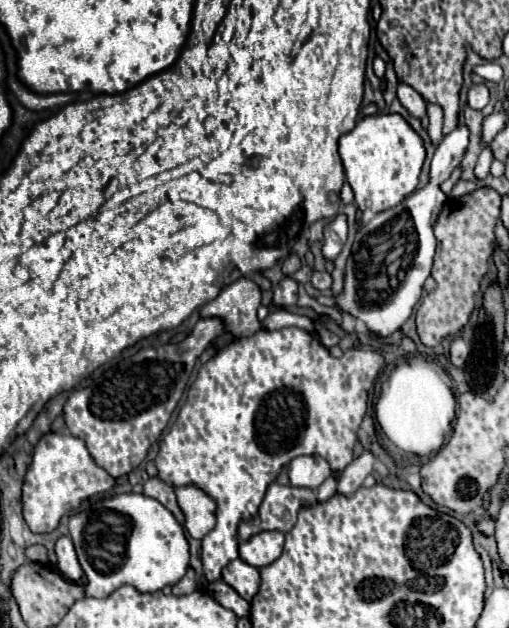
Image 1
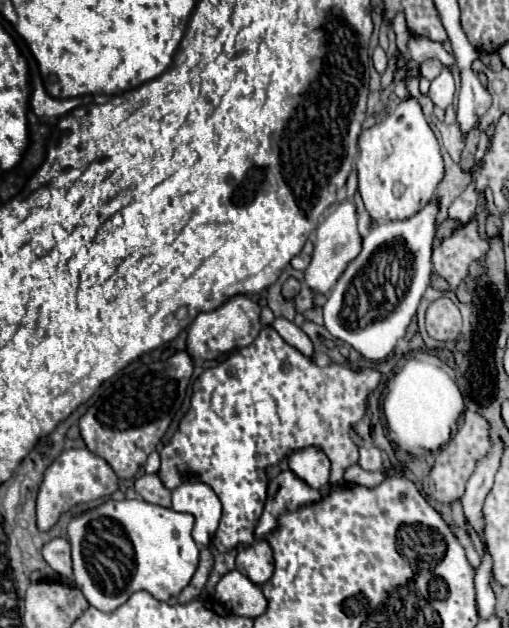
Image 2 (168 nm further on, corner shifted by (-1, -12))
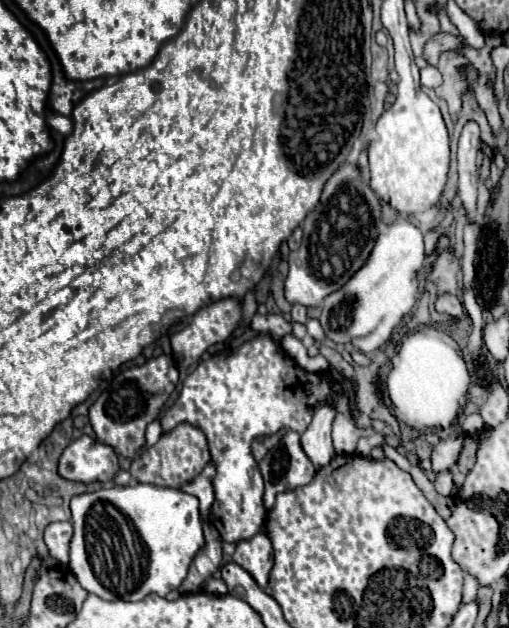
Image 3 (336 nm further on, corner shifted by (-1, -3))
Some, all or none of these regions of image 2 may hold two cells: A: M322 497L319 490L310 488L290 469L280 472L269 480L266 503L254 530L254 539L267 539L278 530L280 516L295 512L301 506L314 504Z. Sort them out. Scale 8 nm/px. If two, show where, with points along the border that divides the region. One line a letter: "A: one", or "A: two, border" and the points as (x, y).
A: one

